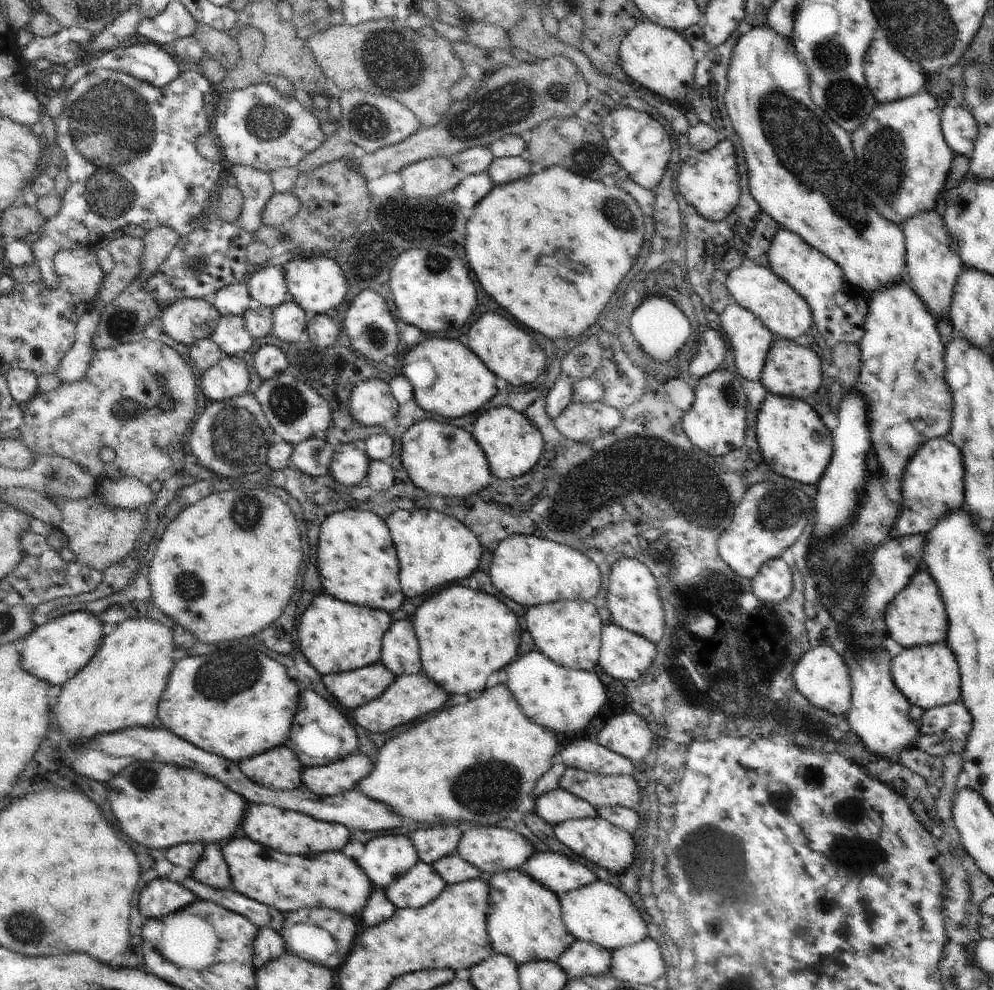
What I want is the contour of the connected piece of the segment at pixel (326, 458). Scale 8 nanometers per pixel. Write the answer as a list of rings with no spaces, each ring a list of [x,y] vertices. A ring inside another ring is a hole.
[[[316,436],[293,446],[290,465],[300,472],[316,478],[329,472],[335,448],[325,436]]]

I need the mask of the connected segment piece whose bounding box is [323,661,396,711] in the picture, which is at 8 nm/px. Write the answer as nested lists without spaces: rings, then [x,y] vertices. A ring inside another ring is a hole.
[[[380,661],[358,670],[323,677],[327,690],[348,710],[356,710],[378,698],[396,678]]]

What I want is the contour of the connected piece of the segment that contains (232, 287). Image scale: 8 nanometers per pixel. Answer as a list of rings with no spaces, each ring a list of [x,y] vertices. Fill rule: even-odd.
[[[244,281],[229,284],[215,292],[211,301],[221,315],[243,315],[254,303],[248,284]]]

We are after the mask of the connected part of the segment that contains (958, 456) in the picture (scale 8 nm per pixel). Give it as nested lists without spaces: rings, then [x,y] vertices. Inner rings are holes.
[[[938,437],[926,441],[903,472],[904,506],[888,540],[896,536],[918,534],[918,532],[927,533],[940,519],[962,509],[965,491],[964,467],[962,453],[948,439]]]

